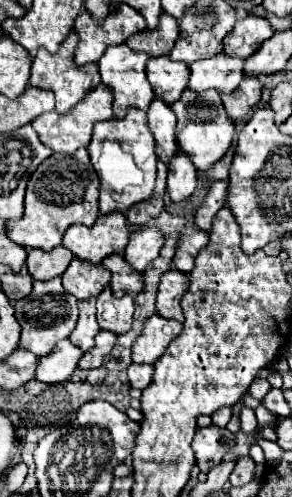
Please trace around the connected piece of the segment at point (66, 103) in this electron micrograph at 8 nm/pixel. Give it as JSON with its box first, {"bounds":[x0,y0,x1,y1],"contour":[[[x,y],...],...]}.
{"bounds":[30,33,100,113],"contour":[[[70,33],[64,39],[64,45],[60,45],[58,53],[52,55],[46,49],[38,49],[34,63],[32,63],[32,69],[30,69],[30,85],[52,91],[56,95],[56,111],[58,113],[68,113],[74,105],[78,105],[84,99],[84,95],[88,91],[92,91],[100,85],[100,73],[98,73],[96,63],[88,63],[84,67],[78,67],[74,63],[76,45],[78,45],[78,37],[76,37],[76,33]]]}

